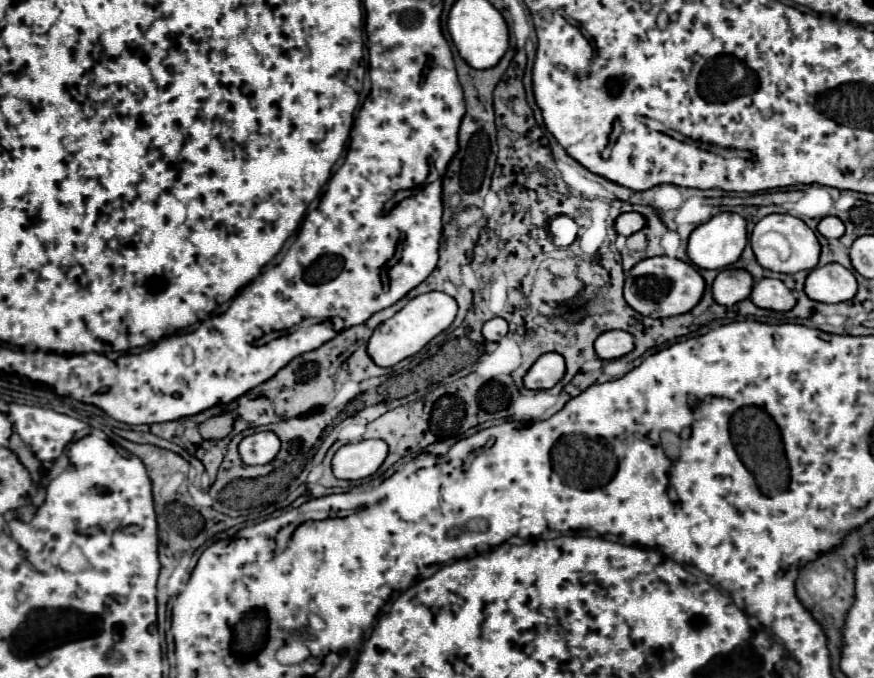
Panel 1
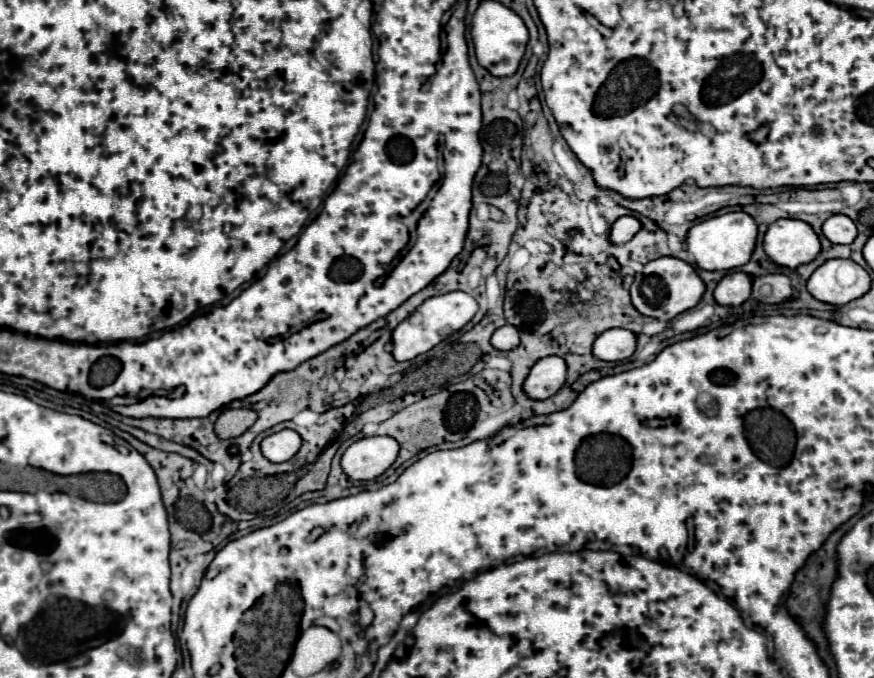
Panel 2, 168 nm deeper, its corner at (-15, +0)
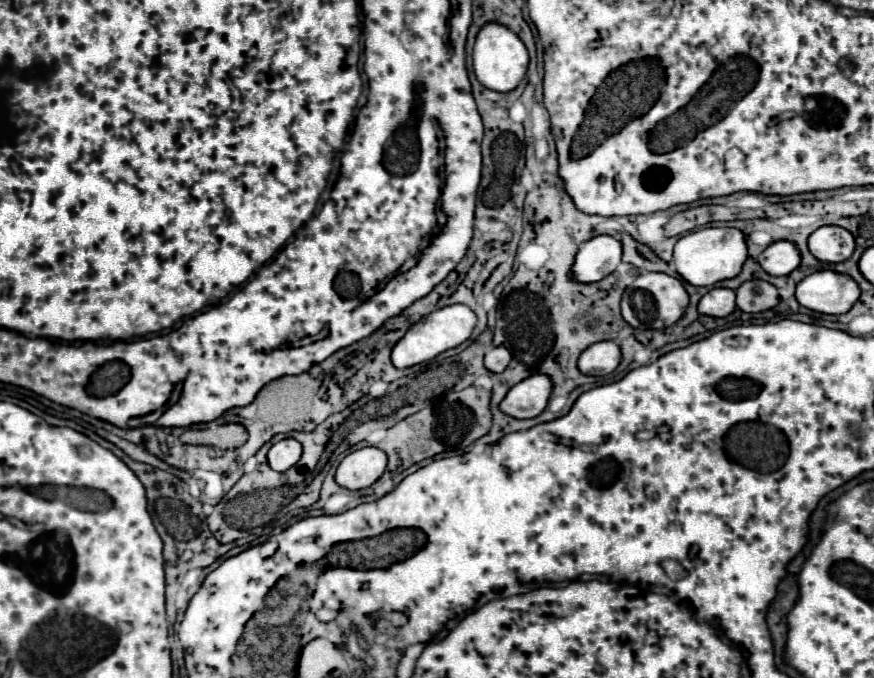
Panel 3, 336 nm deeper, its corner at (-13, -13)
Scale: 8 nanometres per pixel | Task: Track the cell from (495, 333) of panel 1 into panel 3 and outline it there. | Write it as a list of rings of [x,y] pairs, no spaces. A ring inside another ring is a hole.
[[[490,348],[484,356],[484,366],[494,374],[504,372],[508,362],[510,362],[510,352],[506,348]]]

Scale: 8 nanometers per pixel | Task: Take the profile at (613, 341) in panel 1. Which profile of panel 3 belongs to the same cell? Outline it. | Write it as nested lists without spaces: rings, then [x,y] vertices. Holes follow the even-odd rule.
[[[596,342],[592,346],[588,346],[580,358],[578,358],[578,368],[582,374],[588,376],[604,376],[616,370],[616,366],[620,364],[620,348],[616,342]]]

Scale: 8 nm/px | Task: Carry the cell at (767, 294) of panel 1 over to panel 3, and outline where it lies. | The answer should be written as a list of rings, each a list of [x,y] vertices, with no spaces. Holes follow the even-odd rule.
[[[750,280],[736,290],[736,306],[742,312],[764,312],[778,304],[778,290],[764,280]]]

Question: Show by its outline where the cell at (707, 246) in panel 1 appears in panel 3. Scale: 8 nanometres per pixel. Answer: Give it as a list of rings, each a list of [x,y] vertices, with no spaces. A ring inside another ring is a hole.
[[[702,228],[682,236],[674,246],[676,272],[692,286],[712,286],[720,280],[738,276],[746,258],[748,250],[744,234],[736,228]]]

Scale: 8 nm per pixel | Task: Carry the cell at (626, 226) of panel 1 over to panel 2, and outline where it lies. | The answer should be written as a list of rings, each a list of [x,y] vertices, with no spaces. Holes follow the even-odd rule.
[[[626,215],[626,217],[620,217],[614,225],[612,225],[612,231],[610,231],[610,241],[612,243],[626,243],[630,241],[638,231],[642,229],[640,221],[632,215]]]

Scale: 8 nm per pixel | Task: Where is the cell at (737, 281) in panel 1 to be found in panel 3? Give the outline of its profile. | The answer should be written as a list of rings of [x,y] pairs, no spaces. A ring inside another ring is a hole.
[[[712,288],[698,302],[698,312],[704,316],[714,316],[714,318],[728,316],[730,312],[734,312],[734,308],[736,308],[734,290],[728,290],[728,288]]]

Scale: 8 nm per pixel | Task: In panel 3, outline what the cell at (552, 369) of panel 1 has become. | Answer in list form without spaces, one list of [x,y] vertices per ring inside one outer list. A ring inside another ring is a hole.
[[[530,376],[510,388],[498,408],[512,418],[534,418],[546,408],[548,398],[550,380],[546,380],[546,376]]]

